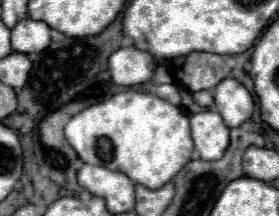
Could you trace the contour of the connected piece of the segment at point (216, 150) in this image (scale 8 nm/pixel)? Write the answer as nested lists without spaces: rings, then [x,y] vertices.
[[[200,112],[190,116],[192,140],[202,160],[220,160],[230,144],[228,128],[218,112]]]

